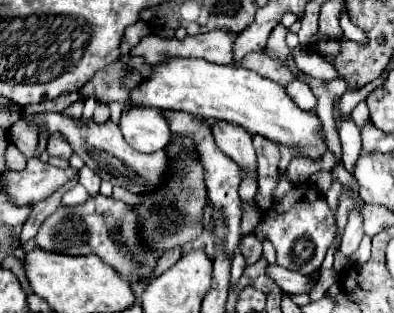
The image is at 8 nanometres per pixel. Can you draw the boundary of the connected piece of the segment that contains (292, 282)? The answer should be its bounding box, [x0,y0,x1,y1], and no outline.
[268,265,316,295]

